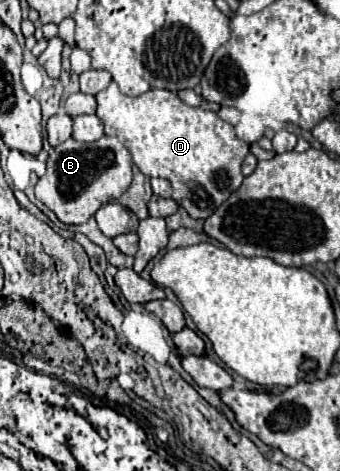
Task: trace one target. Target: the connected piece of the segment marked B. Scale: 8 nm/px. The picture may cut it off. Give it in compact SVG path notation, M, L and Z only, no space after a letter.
M103 135L93 143L67 139L57 145L47 159L47 173L35 185L35 197L43 201L59 221L67 225L85 223L95 211L119 199L131 185L131 155L117 137Z

